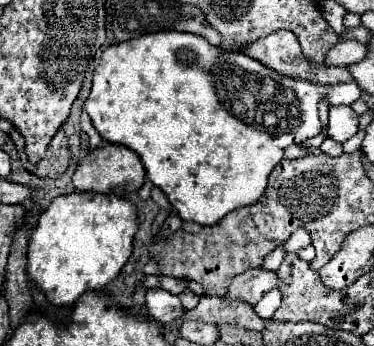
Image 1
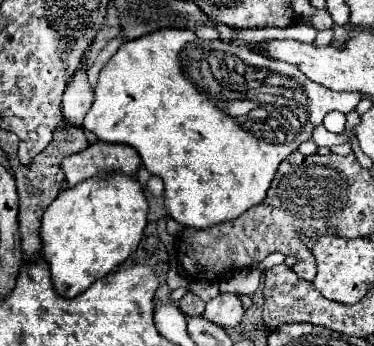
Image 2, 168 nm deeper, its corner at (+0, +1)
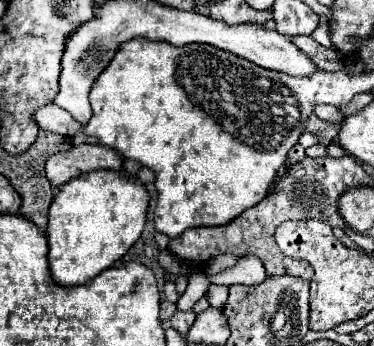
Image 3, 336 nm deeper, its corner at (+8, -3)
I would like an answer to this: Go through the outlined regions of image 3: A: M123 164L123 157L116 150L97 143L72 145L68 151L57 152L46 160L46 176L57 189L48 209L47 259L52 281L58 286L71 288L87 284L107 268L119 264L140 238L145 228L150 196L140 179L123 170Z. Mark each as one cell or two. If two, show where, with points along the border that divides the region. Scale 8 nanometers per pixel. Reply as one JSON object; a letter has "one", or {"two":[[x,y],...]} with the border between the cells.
{"A":{"two":[[122,170],[91,169],[69,179],[56,188]]}}

